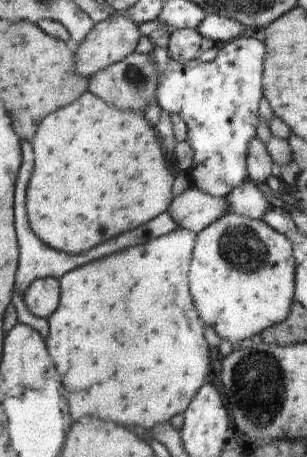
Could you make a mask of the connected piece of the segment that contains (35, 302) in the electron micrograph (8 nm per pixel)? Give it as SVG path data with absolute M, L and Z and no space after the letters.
M58 276L37 280L26 294L30 312L39 318L51 318L61 306L63 296L61 278Z

